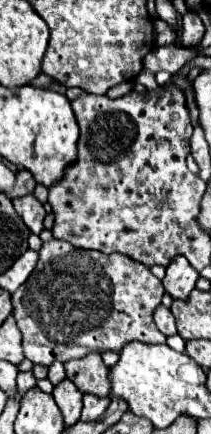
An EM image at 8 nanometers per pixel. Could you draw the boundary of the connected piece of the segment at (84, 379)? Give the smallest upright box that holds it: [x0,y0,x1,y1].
[64,354,110,396]

